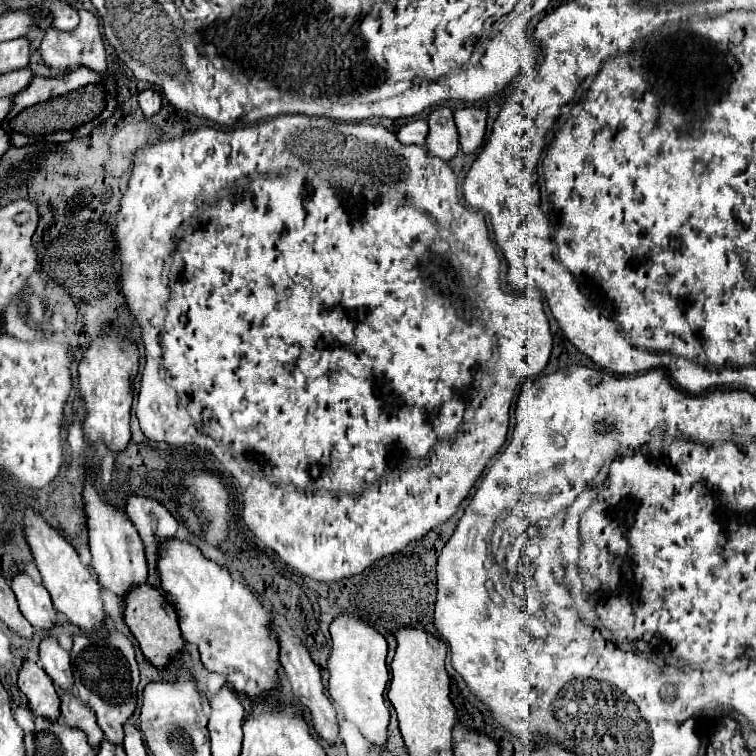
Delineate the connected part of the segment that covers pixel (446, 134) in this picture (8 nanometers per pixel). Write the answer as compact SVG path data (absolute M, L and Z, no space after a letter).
M442 106L430 114L426 150L430 156L440 158L444 162L448 162L456 156L456 152L458 152L458 130L456 130L450 108Z

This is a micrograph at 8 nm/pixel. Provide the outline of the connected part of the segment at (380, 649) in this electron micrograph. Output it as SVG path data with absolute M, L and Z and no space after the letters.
M342 612L340 616L336 616L330 624L330 634L332 634L332 654L328 660L330 670L328 692L342 706L346 718L356 724L360 734L368 742L382 746L386 742L386 726L390 720L390 710L384 698L388 682L386 638L380 632L376 632L364 618L352 612Z

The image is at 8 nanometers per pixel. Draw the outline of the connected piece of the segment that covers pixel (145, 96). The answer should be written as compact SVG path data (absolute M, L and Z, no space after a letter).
M144 90L140 96L138 96L138 102L140 102L140 108L144 112L144 116L154 116L158 110L160 110L160 104L162 104L162 98L156 90Z

